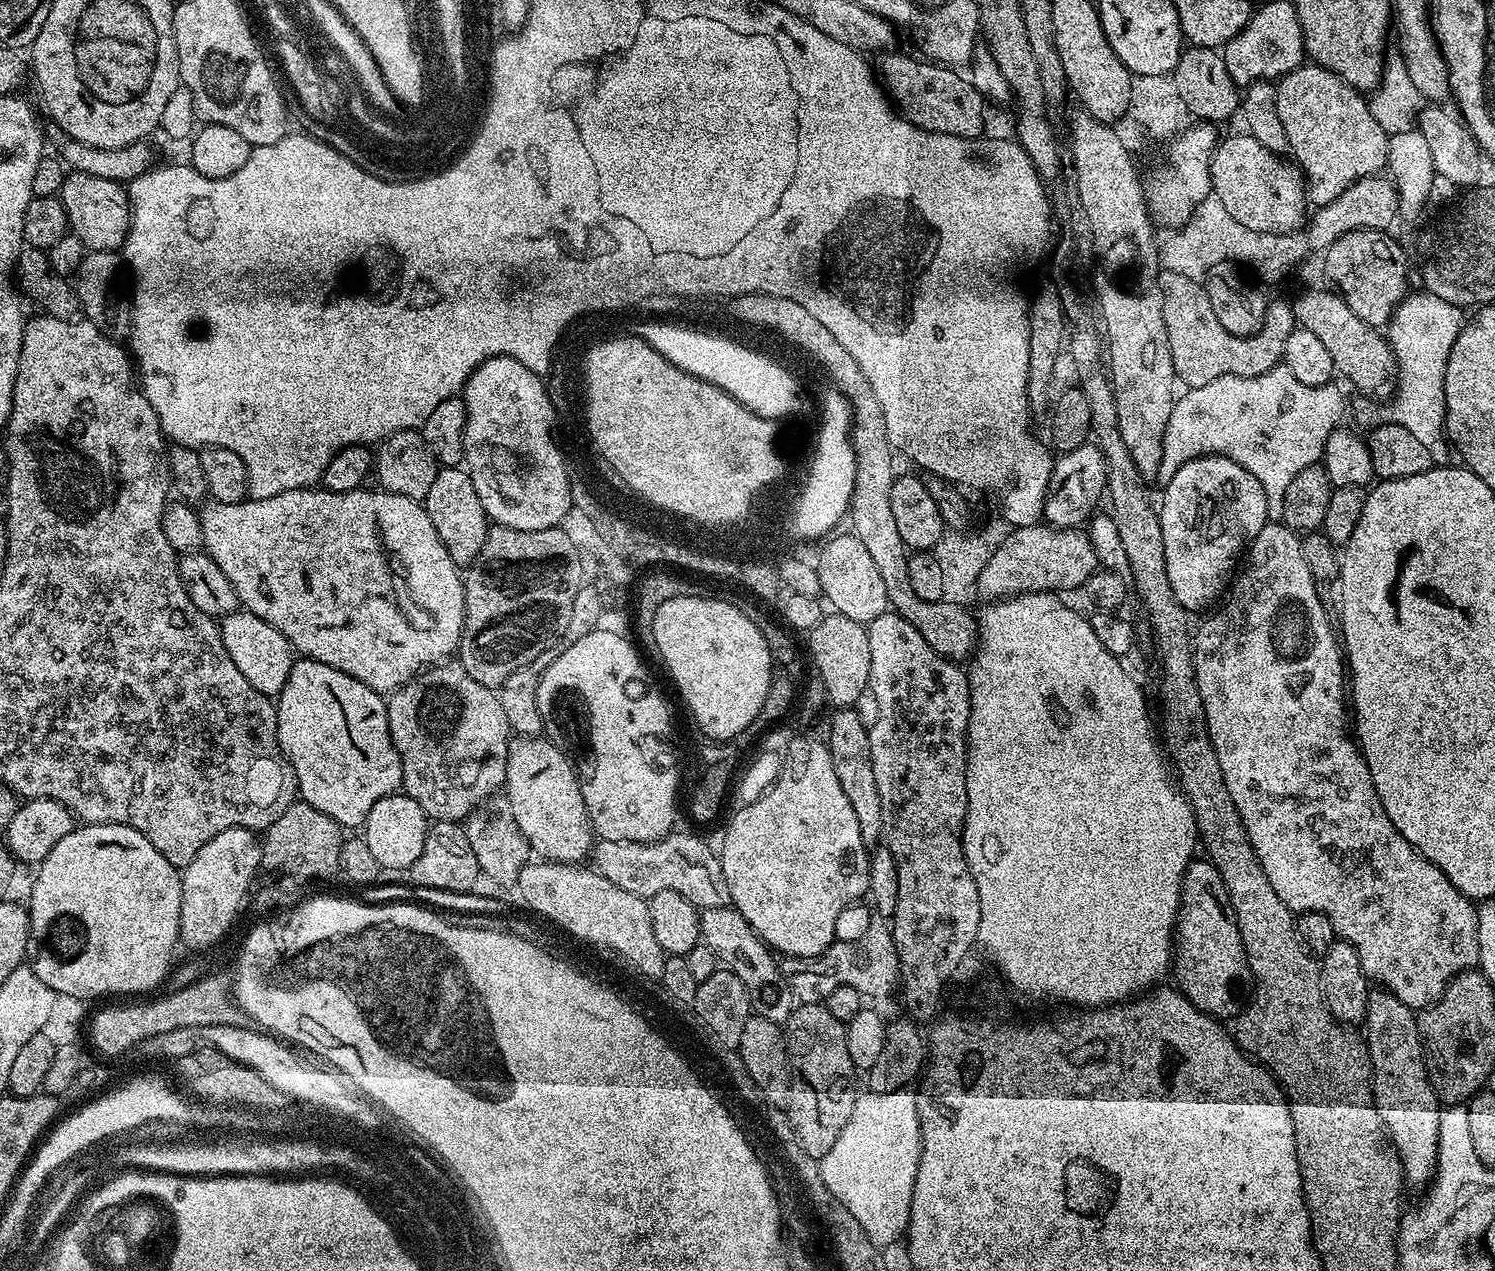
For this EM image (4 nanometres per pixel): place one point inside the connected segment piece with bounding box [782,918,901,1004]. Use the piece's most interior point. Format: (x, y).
(870, 964)

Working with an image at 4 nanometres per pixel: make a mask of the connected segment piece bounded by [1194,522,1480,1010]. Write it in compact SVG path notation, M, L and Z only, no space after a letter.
M1283 522L1264 524L1247 549L1247 560L1248 565L1245 566L1244 573L1236 581L1235 579L1231 581L1230 591L1227 593L1228 601L1194 632L1196 681L1204 703L1208 736L1212 739L1212 745L1218 754L1218 766L1222 766L1222 778L1226 778L1226 790L1230 790L1230 798L1234 798L1234 806L1242 818L1242 826L1246 830L1250 846L1266 878L1270 878L1270 886L1274 886L1274 894L1278 894L1280 901L1293 914L1302 912L1323 914L1330 920L1333 933L1347 944L1352 944L1358 954L1358 962L1362 962L1362 970L1373 985L1393 992L1406 1007L1423 1010L1439 1000L1446 985L1459 972L1475 969L1479 965L1477 905L1467 896L1462 895L1458 886L1454 886L1450 878L1442 874L1438 866L1434 866L1434 862L1427 860L1417 848L1406 842L1406 838L1402 838L1402 834L1398 834L1394 822L1390 822L1378 798L1378 790L1374 790L1370 770L1366 766L1357 741L1350 735L1349 725L1348 728L1344 725L1346 660L1338 643L1333 621L1332 624L1328 621L1330 612L1324 608L1320 600L1315 579L1303 556L1301 537Z

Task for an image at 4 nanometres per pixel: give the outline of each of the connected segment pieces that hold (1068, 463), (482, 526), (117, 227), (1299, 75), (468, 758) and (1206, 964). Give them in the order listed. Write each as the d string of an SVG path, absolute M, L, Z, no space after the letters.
M1094 442L1069 449L1063 456L1057 459L1051 474L1043 519L1051 527L1075 528L1089 519L1092 508L1100 496L1103 497L1108 485L1108 464L1099 445Z
M460 466L441 467L422 503L452 561L458 566L473 564L488 537L490 519L467 471Z
M69 171L59 195L66 210L71 235L82 242L88 252L116 252L123 249L128 236L130 205L128 189L121 181L94 178L94 174Z
M1315 62L1293 72L1284 72L1276 84L1278 118L1286 129L1288 152L1294 157L1305 181L1306 196L1316 208L1324 208L1338 194L1366 178L1385 171L1389 137L1374 122L1368 100L1338 74Z
M441 662L432 665L431 668L424 669L423 672L406 681L401 688L391 693L387 697L386 703L388 705L388 729L392 735L394 746L400 755L403 791L410 798L414 798L414 802L418 802L418 806L422 806L422 810L433 821L463 821L470 813L476 811L481 802L503 789L504 779L506 778L506 754L508 753L510 729L506 722L506 714L502 714L502 702L493 689L482 686L482 682L474 682L474 678L470 678L470 674L466 674L466 670L459 662Z
M1207 858L1193 859L1180 883L1180 906L1176 909L1174 925L1174 976L1175 972L1175 987L1197 1010L1217 1018L1233 1015L1232 987L1235 986L1236 979L1240 975L1248 972L1248 959L1246 950L1242 946L1238 922L1230 902L1230 894L1226 890L1226 882L1222 882L1222 874Z

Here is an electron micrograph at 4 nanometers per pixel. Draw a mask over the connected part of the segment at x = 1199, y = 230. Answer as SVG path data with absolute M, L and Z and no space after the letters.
M1218 202L1201 204L1179 236L1176 252L1168 256L1167 267L1195 280L1207 277L1213 270L1229 262L1240 266L1253 264L1264 276L1284 276L1303 258L1304 252L1306 253L1306 240L1303 235L1271 236L1269 232L1246 230L1246 226L1242 226L1242 222L1234 222L1234 218L1226 214L1226 206Z

